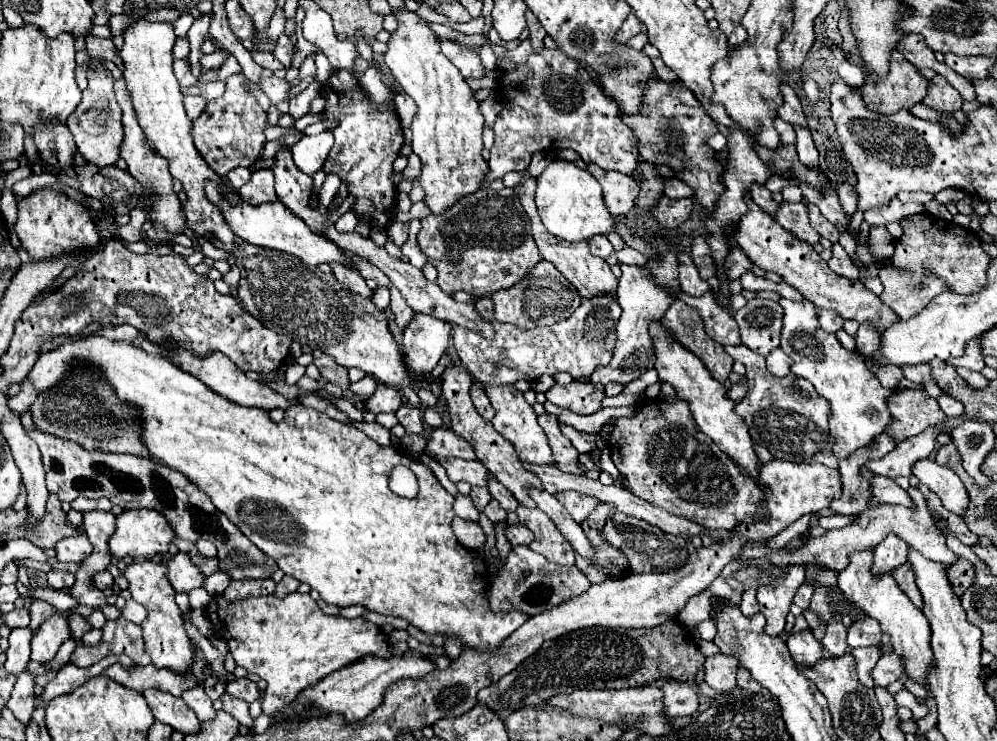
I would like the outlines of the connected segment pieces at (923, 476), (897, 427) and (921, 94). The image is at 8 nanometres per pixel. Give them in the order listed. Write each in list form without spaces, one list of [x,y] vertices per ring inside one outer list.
[[[922,459],[914,463],[914,475],[920,479],[922,485],[926,485],[930,491],[934,491],[940,497],[942,505],[948,511],[964,517],[970,499],[962,481],[952,469],[940,467],[932,459]]]
[[[922,389],[894,391],[886,399],[886,405],[892,415],[892,421],[886,425],[884,433],[896,443],[918,435],[920,431],[924,431],[924,427],[948,421],[938,401],[928,397]]]
[[[894,53],[890,61],[890,75],[878,85],[862,87],[862,101],[870,111],[890,115],[900,109],[912,109],[928,95],[930,81],[924,79],[914,65],[910,65],[902,53]]]

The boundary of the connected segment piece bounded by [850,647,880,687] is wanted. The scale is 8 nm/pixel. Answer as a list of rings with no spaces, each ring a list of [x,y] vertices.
[[[866,647],[866,649],[852,649],[850,655],[854,657],[854,661],[858,663],[858,681],[866,687],[872,687],[872,663],[878,661],[880,651],[876,647]]]

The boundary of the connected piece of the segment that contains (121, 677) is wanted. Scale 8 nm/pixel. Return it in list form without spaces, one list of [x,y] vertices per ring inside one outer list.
[[[114,663],[102,675],[128,689],[134,689],[138,693],[142,693],[144,689],[158,689],[158,691],[166,691],[174,697],[180,697],[182,691],[198,685],[198,681],[194,679],[192,673],[176,675],[170,669],[156,669],[154,665],[146,665],[146,667],[134,665],[132,669],[124,669],[120,663]]]

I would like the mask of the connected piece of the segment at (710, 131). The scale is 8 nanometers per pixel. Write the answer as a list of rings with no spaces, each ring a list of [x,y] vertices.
[[[652,79],[644,87],[644,103],[638,115],[620,115],[620,119],[634,131],[638,139],[638,151],[642,159],[652,163],[670,165],[678,171],[678,177],[696,191],[696,201],[708,211],[714,207],[714,201],[722,195],[720,171],[722,163],[714,159],[714,151],[706,147],[706,139],[718,131],[716,123],[702,111],[702,103],[694,93],[682,83],[664,83]]]

